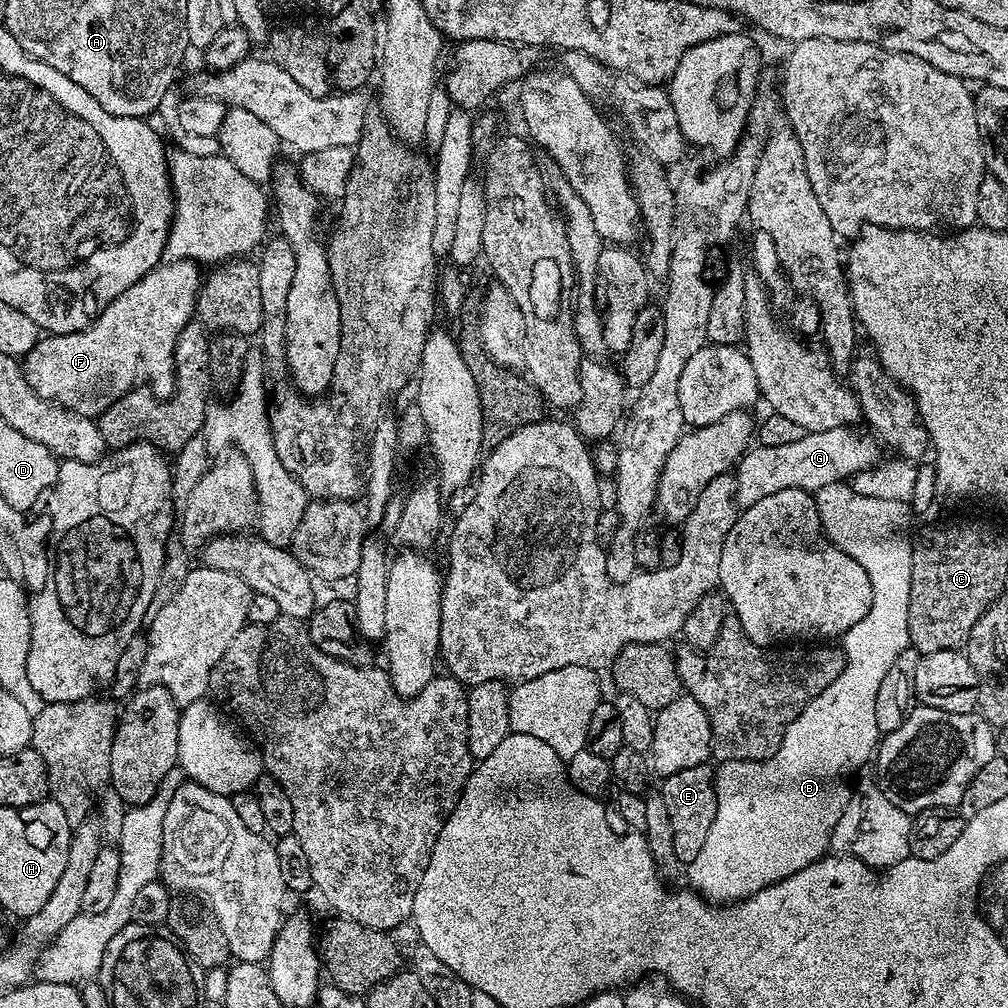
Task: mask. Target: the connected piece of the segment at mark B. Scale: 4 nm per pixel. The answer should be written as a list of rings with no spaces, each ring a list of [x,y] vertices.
[[[830,482],[830,486],[822,486],[814,495],[816,509],[820,515],[820,525],[823,526],[829,540],[832,540],[843,552],[850,554],[850,558],[854,558],[854,562],[858,562],[858,566],[862,566],[862,570],[866,570],[866,574],[870,578],[872,605],[866,614],[866,618],[862,618],[862,622],[850,626],[850,630],[844,633],[842,637],[842,651],[844,654],[842,674],[834,682],[830,682],[830,686],[826,686],[826,690],[822,690],[822,694],[818,698],[811,700],[802,710],[802,714],[798,714],[798,718],[794,722],[790,722],[779,750],[768,760],[725,760],[719,765],[720,772],[718,768],[718,775],[716,776],[716,797],[718,798],[720,810],[714,818],[714,826],[710,826],[710,834],[706,834],[706,846],[698,854],[698,858],[694,858],[694,862],[687,865],[686,880],[692,883],[689,885],[699,892],[705,900],[715,902],[720,906],[728,906],[733,902],[744,900],[747,896],[754,895],[758,890],[762,890],[776,882],[782,882],[786,878],[790,878],[792,874],[798,874],[798,870],[810,866],[815,860],[819,860],[821,856],[829,851],[832,842],[832,825],[842,818],[842,814],[848,805],[848,799],[853,794],[850,780],[848,784],[848,775],[856,771],[856,773],[859,773],[861,771],[859,768],[867,760],[869,763],[873,759],[878,748],[878,733],[874,722],[874,698],[878,698],[878,686],[882,686],[882,678],[886,678],[886,670],[890,670],[894,658],[898,658],[898,654],[902,654],[902,650],[906,650],[910,646],[908,642],[908,611],[910,610],[910,574],[912,573],[912,545],[914,540],[911,535],[908,537],[909,513],[906,511],[905,505],[898,501],[866,498],[865,495],[858,494],[857,491],[852,489],[848,482]]]

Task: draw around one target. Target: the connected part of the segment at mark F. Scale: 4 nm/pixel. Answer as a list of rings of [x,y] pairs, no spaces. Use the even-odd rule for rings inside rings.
[[[191,260],[166,264],[134,282],[80,332],[41,338],[22,360],[32,388],[53,404],[93,418],[137,386],[147,386],[161,398],[171,397],[176,390],[176,343],[184,327],[193,323],[202,275]]]

